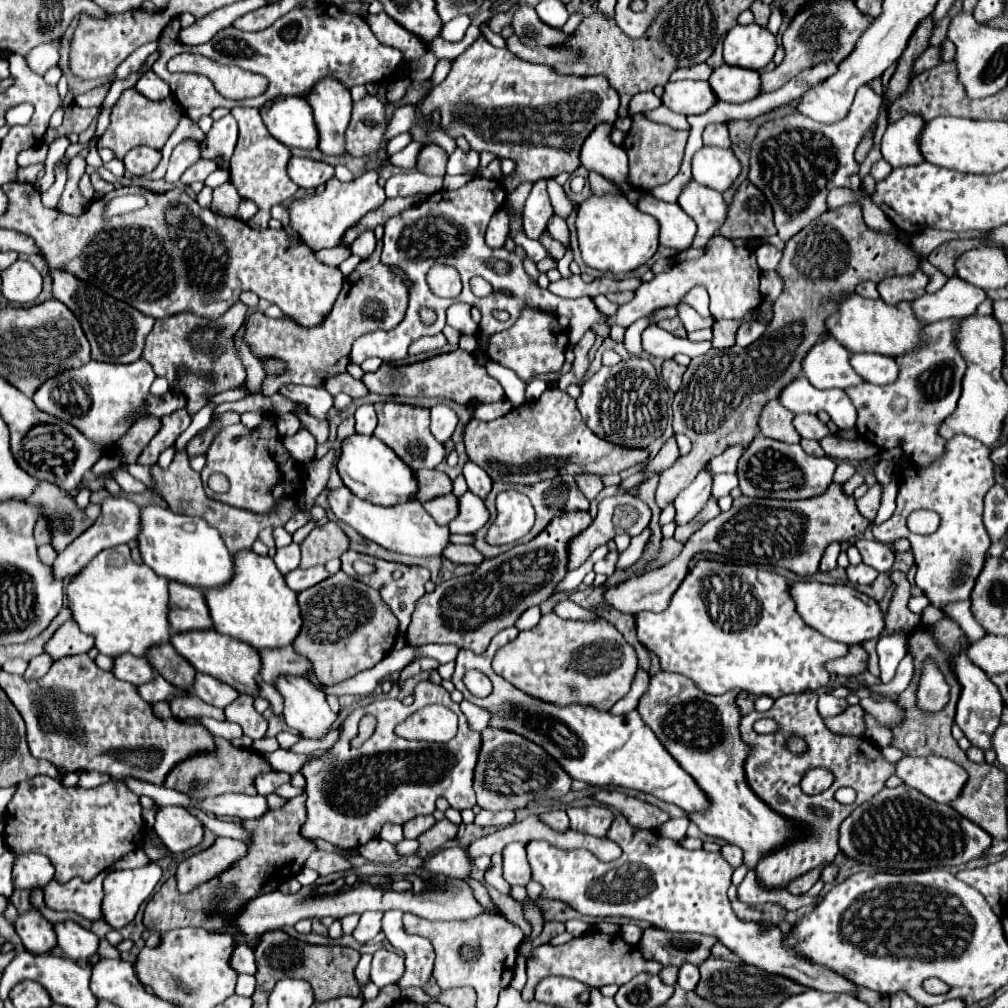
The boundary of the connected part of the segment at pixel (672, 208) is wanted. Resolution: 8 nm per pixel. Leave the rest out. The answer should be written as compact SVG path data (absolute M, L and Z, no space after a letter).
M644 193L638 199L638 209L642 213L652 215L658 223L660 223L660 245L674 249L674 251L684 251L690 247L690 241L696 235L696 223L694 219L690 219L678 203L669 203L656 199L656 203L652 203L652 199L648 201L648 197L652 197L650 193Z

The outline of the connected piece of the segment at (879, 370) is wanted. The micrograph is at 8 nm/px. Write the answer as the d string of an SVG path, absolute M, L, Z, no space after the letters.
M852 353L850 365L868 383L888 385L898 377L898 365L892 357L878 357L876 353Z

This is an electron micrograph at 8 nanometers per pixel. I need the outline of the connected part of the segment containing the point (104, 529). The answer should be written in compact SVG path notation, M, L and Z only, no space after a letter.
M110 495L102 501L102 511L100 511L100 517L94 521L92 527L88 527L78 539L74 539L54 561L52 569L54 569L54 575L62 581L66 581L70 575L76 575L80 573L88 563L90 559L96 557L96 553L100 553L102 549L108 549L108 547L114 547L114 545L122 545L122 543L128 543L132 541L140 531L140 513L138 513L138 505L134 501L130 501L128 497L122 497L122 495Z

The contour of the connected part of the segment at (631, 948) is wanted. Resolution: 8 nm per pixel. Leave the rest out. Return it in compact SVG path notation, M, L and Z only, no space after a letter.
M586 933L582 937L574 937L572 941L564 945L540 945L534 949L532 957L528 959L528 981L526 987L522 989L522 999L530 1001L534 999L534 989L538 981L544 977L568 977L576 979L590 989L600 989L604 985L624 985L632 981L638 973L660 973L662 965L658 961L646 961L636 945L624 943L624 939L616 935L606 935L606 933Z

